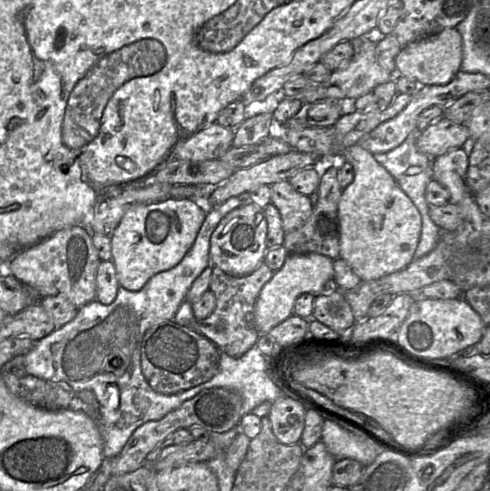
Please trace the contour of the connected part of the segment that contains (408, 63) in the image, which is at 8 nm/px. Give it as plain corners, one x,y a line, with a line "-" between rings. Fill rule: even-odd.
456,27
411,42
402,47
395,58
396,74
417,82
420,86
442,85
450,82
460,70
463,41

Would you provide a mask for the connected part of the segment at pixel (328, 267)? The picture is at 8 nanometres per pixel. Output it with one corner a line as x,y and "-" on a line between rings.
319,253
289,254
284,265
263,286
254,306
253,324
258,336
266,335
272,328
294,314
294,303
303,293
321,294
325,283
334,278
333,260

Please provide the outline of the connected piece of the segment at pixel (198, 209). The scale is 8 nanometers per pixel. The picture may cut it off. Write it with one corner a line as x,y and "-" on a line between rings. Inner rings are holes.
168,199
130,208
110,236
111,261
119,286
139,291
154,275
175,267
192,247
211,208
208,201
199,205
192,199

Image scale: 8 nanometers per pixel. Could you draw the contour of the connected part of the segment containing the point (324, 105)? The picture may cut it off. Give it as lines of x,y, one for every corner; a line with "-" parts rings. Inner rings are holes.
327,98
303,103
300,110
284,123
285,129
304,129
333,126
343,115
339,100

